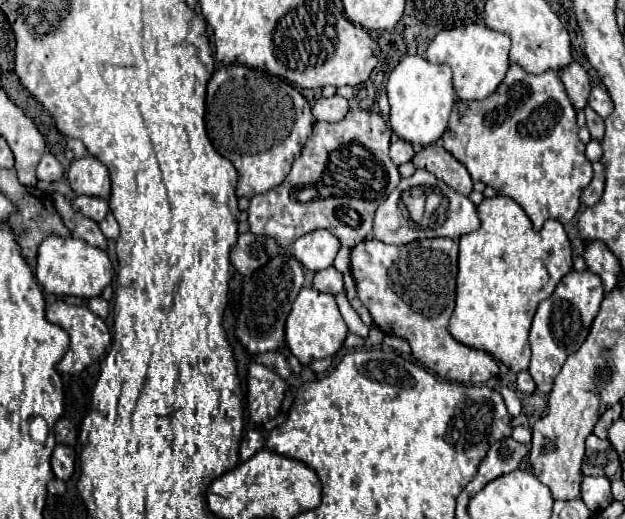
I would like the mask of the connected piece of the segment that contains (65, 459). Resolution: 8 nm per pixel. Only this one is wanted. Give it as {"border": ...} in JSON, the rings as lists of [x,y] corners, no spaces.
{"border":[[[56,445],[52,453],[52,471],[58,479],[66,481],[74,473],[74,451],[66,445]]]}

